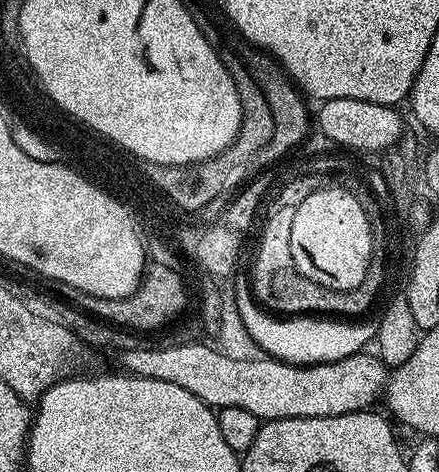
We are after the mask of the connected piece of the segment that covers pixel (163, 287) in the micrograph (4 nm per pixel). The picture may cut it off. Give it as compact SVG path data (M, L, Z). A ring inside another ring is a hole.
M151 263L142 273L142 283L128 298L109 300L108 298L85 296L82 292L71 291L68 300L75 308L120 329L133 330L138 334L141 334L140 332L154 332L157 328L164 327L169 320L183 315L183 301L187 297L183 293L183 277L178 277L176 273L178 272L173 267Z

